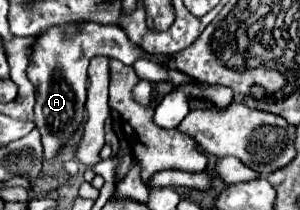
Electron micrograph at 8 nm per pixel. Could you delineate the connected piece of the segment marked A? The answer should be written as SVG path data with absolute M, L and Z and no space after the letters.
M81 21L81 25L57 25L37 35L33 41L33 53L29 57L27 73L29 81L33 81L35 87L35 127L41 133L47 161L55 157L57 149L83 121L87 97L87 65L95 55L107 55L127 65L133 65L133 61L141 55L155 63L171 61L171 55L143 53L129 41L123 29L117 29L117 25L97 25L95 21Z

